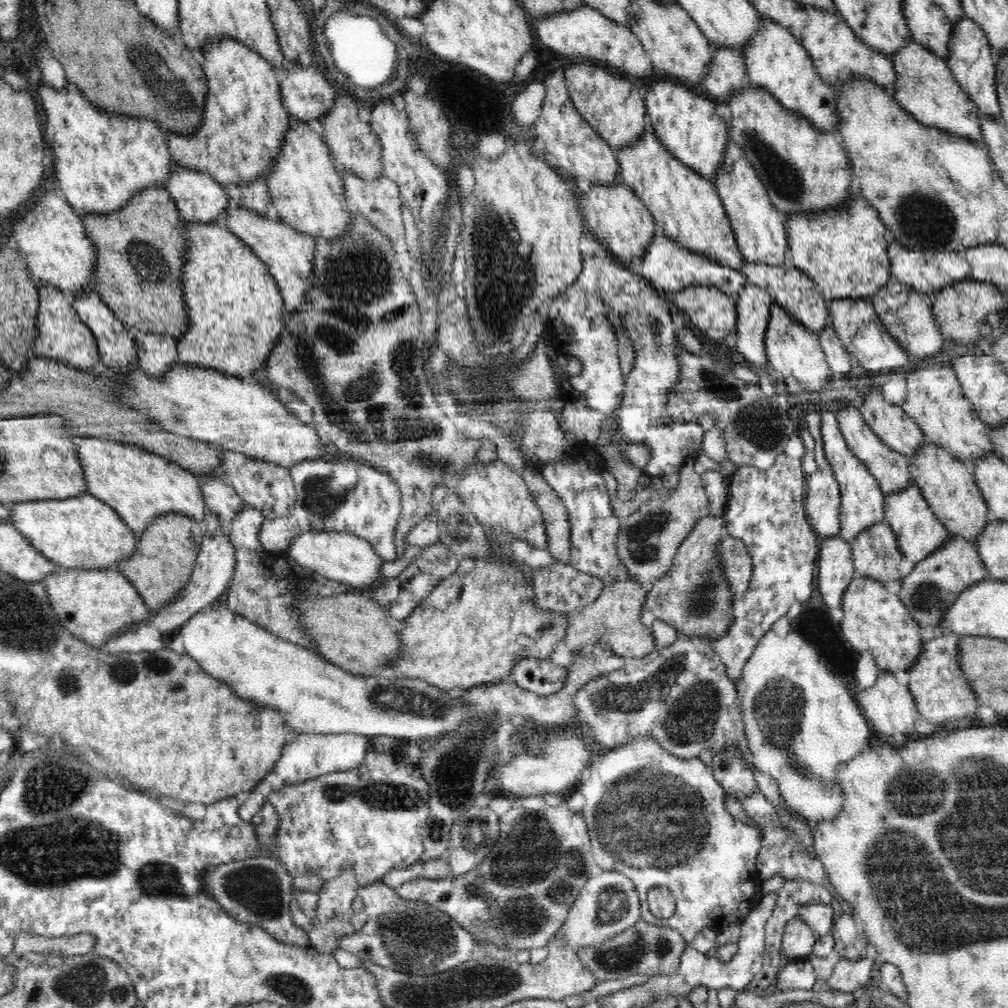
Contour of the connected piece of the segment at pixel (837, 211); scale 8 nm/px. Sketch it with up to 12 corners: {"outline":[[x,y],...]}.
{"outline":[[851,187],[786,214],[794,267],[830,302],[888,283],[886,227]]}

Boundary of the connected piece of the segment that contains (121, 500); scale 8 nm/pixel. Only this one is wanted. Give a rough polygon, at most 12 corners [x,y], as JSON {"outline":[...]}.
{"outline":[[78,435],[86,492],[137,536],[204,520],[194,473],[130,443]]}

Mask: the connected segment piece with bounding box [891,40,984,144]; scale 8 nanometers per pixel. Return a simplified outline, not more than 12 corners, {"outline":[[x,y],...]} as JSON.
{"outline":[[910,40],[891,93],[926,126],[984,143],[979,108]]}

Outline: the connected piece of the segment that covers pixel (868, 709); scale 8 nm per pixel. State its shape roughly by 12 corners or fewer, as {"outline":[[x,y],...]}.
{"outline":[[880,669],[856,694],[876,732],[915,735],[921,715],[908,685]]}

